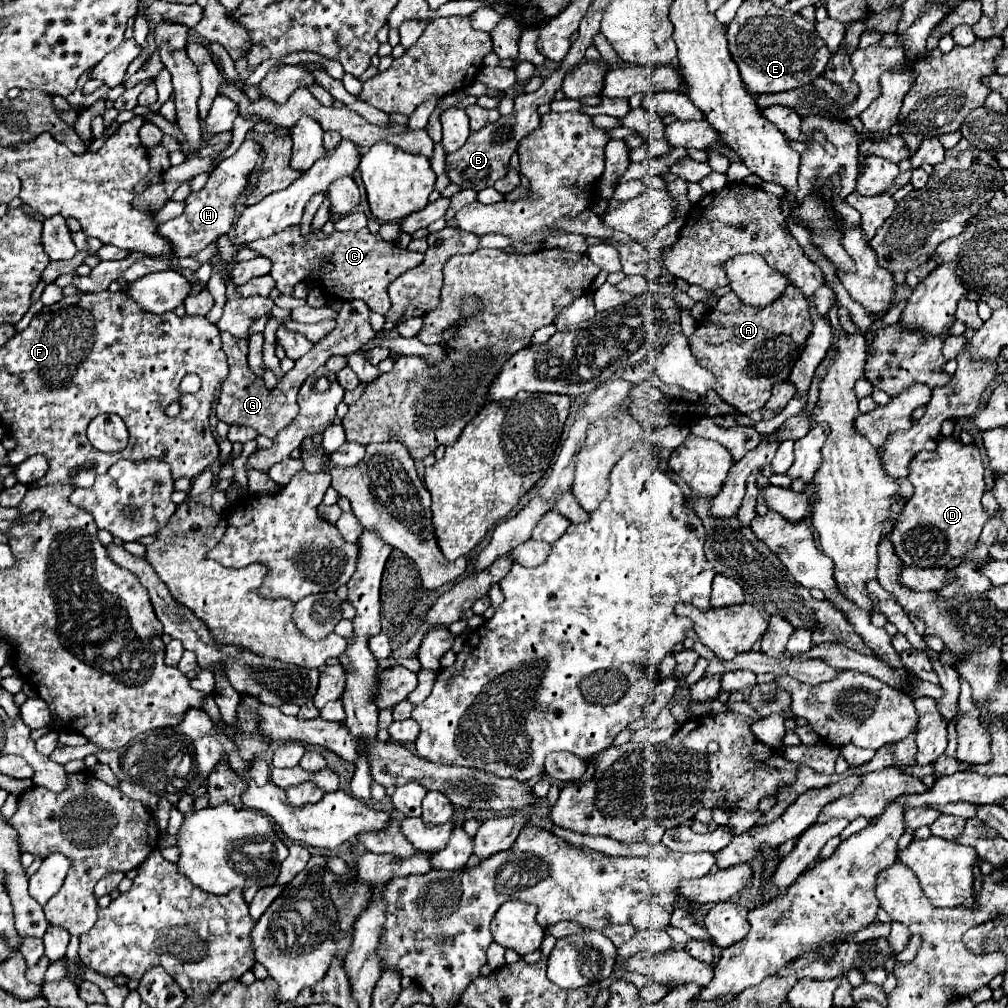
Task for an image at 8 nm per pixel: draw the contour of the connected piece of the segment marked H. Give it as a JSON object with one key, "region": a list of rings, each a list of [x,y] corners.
{"region":[[[245,138],[241,148],[233,156],[219,162],[217,168],[209,174],[207,186],[197,194],[189,194],[189,198],[185,200],[187,204],[185,212],[165,222],[163,226],[159,226],[161,238],[167,238],[171,246],[175,246],[175,258],[195,256],[197,252],[207,248],[211,242],[215,242],[221,234],[227,234],[231,230],[235,222],[235,204],[239,196],[249,188],[249,176],[257,166],[259,152],[261,152],[261,146],[255,140]]]}

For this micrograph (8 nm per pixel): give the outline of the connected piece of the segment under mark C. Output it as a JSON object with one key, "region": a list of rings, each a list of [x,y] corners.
{"region":[[[291,226],[283,232],[277,232],[275,236],[269,236],[265,240],[255,240],[249,244],[249,248],[257,250],[261,256],[269,258],[273,262],[271,276],[277,282],[277,290],[293,290],[293,286],[301,280],[307,280],[319,268],[323,262],[319,260],[321,254],[333,254],[329,258],[333,270],[325,272],[321,290],[329,298],[347,302],[347,300],[363,300],[371,312],[377,312],[381,316],[387,314],[389,310],[389,294],[387,288],[389,284],[399,278],[399,274],[405,274],[407,270],[419,266],[423,262],[423,254],[411,252],[411,250],[401,250],[395,244],[385,242],[379,234],[371,234],[367,228],[359,232],[333,232],[331,236],[325,236],[321,230],[311,232],[309,238],[305,240],[299,232],[299,226]]]}

